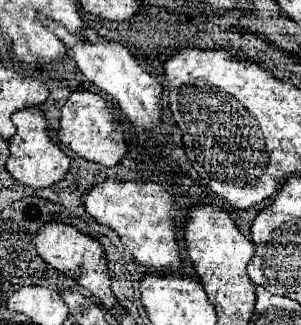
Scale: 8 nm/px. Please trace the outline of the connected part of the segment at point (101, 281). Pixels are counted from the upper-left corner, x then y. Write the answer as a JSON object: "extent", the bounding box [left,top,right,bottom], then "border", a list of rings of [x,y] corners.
{"extent":[36,222,114,306],"border":[[[48,222],[36,236],[36,250],[44,262],[48,262],[52,268],[58,272],[64,272],[66,276],[74,278],[80,286],[84,286],[94,298],[98,298],[104,306],[114,306],[114,294],[110,286],[110,276],[108,276],[108,264],[106,264],[106,254],[102,246],[96,242],[96,238],[86,236],[78,232],[74,226],[60,224],[60,222]]]}

